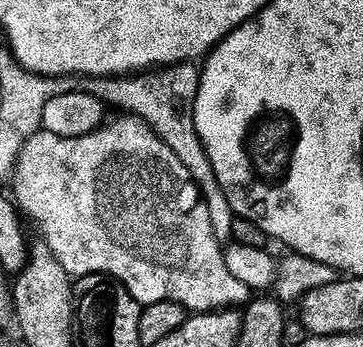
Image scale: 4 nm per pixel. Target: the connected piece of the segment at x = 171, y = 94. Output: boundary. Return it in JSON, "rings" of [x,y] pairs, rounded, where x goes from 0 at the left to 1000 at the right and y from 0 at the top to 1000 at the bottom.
{"rings":[[[532,176],[485,179],[474,190],[372,207],[350,225],[336,219],[229,222],[223,236],[223,256],[234,268],[264,274],[292,300],[303,300],[303,291],[347,248],[347,305],[358,314],[350,320],[372,340],[397,343],[419,369],[424,389],[452,415],[463,415],[463,427],[474,427],[474,438],[485,438],[485,450],[496,450],[496,473],[507,473],[507,484],[518,484],[529,519],[545,536],[545,550],[556,556],[556,573],[573,588],[573,634],[584,634],[584,669],[603,692],[631,689],[636,683],[631,674],[645,663],[650,620],[584,496],[584,478],[573,473],[562,415],[540,380],[534,354],[534,303],[551,242],[548,193]]]}

